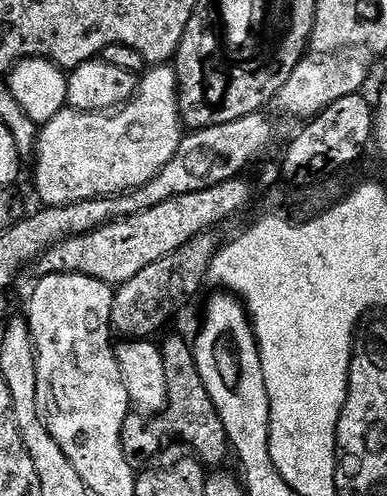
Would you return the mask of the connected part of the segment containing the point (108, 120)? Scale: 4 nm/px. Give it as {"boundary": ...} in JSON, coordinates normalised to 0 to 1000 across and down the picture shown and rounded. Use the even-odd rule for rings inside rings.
{"boundary":[[[385,135],[359,155],[351,185],[341,192],[339,202],[307,222],[292,224],[287,230],[261,230],[253,226],[202,226],[194,218],[168,216],[165,224],[147,230],[140,238],[129,238],[129,246],[109,252],[93,276],[93,313],[88,317],[88,333],[93,331],[93,387],[103,393],[106,403],[101,409],[127,419],[147,419],[150,415],[171,415],[173,411],[199,411],[214,403],[264,399],[266,395],[313,395],[318,387],[333,387],[349,379],[377,375],[377,367],[388,367],[388,359],[408,353],[419,339],[439,327],[439,319],[450,319],[468,280],[470,252],[463,226],[463,198],[457,194],[452,135]]]}

